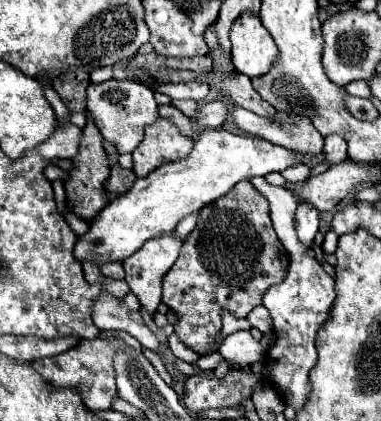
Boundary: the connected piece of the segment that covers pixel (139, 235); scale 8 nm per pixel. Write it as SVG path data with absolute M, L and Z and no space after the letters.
M206 129L186 158L168 162L150 172L146 178L136 178L128 194L114 198L90 222L88 234L74 246L74 256L78 260L90 260L94 264L122 262L130 254L140 250L146 240L164 232L172 232L184 216L198 212L206 204L212 204L220 196L228 194L228 190L238 182L250 180L254 176L266 176L270 172L284 172L286 168L304 160L304 156L296 154L296 150L288 150L286 146L276 146L254 136L244 136L242 156L238 152L238 138L242 148L242 136L225 130Z

